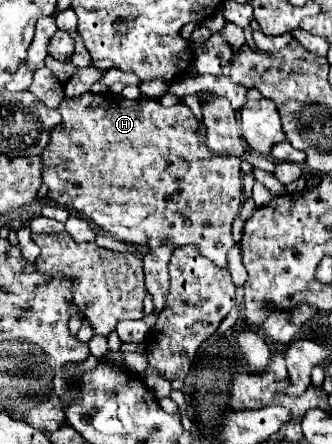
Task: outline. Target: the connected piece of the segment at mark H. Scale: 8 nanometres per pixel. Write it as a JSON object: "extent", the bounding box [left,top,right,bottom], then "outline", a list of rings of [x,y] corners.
{"extent":[42,92,244,266],"outline":[[[104,92],[104,94],[84,94],[80,98],[86,98],[86,112],[62,112],[62,124],[58,124],[56,130],[52,130],[50,144],[42,152],[44,160],[44,170],[42,170],[42,180],[48,186],[48,198],[60,206],[72,208],[80,212],[84,218],[94,222],[98,228],[110,232],[114,238],[120,238],[124,242],[136,244],[136,246],[148,246],[154,248],[164,242],[172,242],[174,246],[184,246],[184,244],[198,244],[200,254],[212,260],[216,266],[226,266],[226,254],[234,246],[232,240],[232,222],[236,214],[240,212],[240,204],[244,198],[242,192],[242,172],[240,172],[240,160],[236,158],[218,158],[210,152],[206,146],[206,126],[194,116],[194,112],[186,104],[174,104],[170,108],[162,106],[156,98],[146,98],[140,96],[136,100],[126,100],[120,94]]]}

